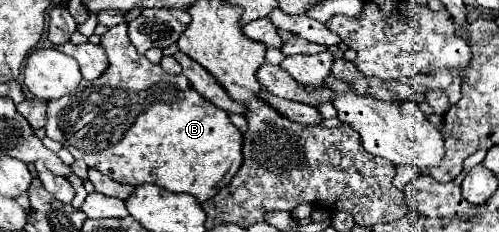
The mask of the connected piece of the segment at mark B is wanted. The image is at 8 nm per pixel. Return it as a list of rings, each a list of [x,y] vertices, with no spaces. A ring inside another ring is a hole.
[[[127,24],[109,28],[109,32],[101,36],[101,46],[109,54],[109,68],[93,82],[81,80],[71,94],[47,102],[47,136],[61,142],[73,158],[85,160],[87,166],[97,168],[121,184],[157,184],[169,192],[193,194],[199,202],[213,198],[221,188],[229,186],[243,164],[243,136],[231,124],[229,114],[201,98],[183,74],[167,74],[159,64],[139,54],[129,42]],[[107,38],[115,38],[117,48],[109,48]]]

